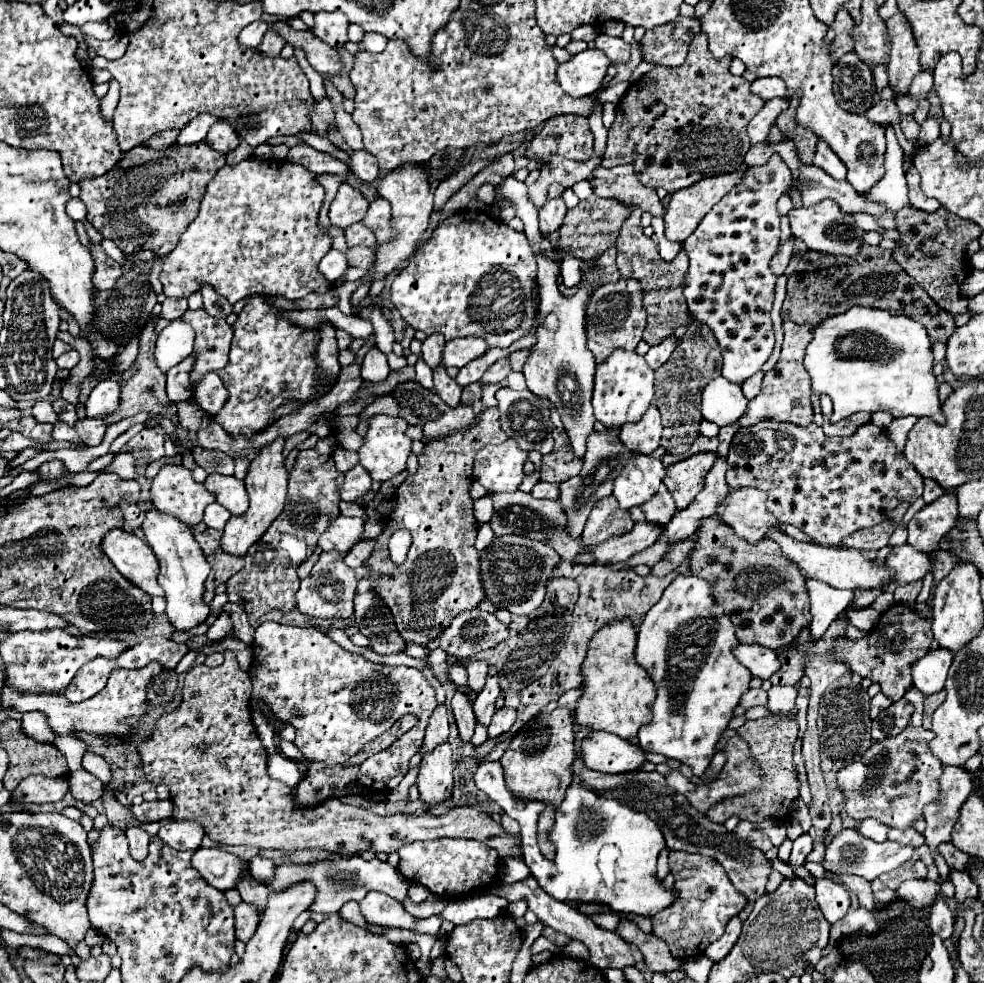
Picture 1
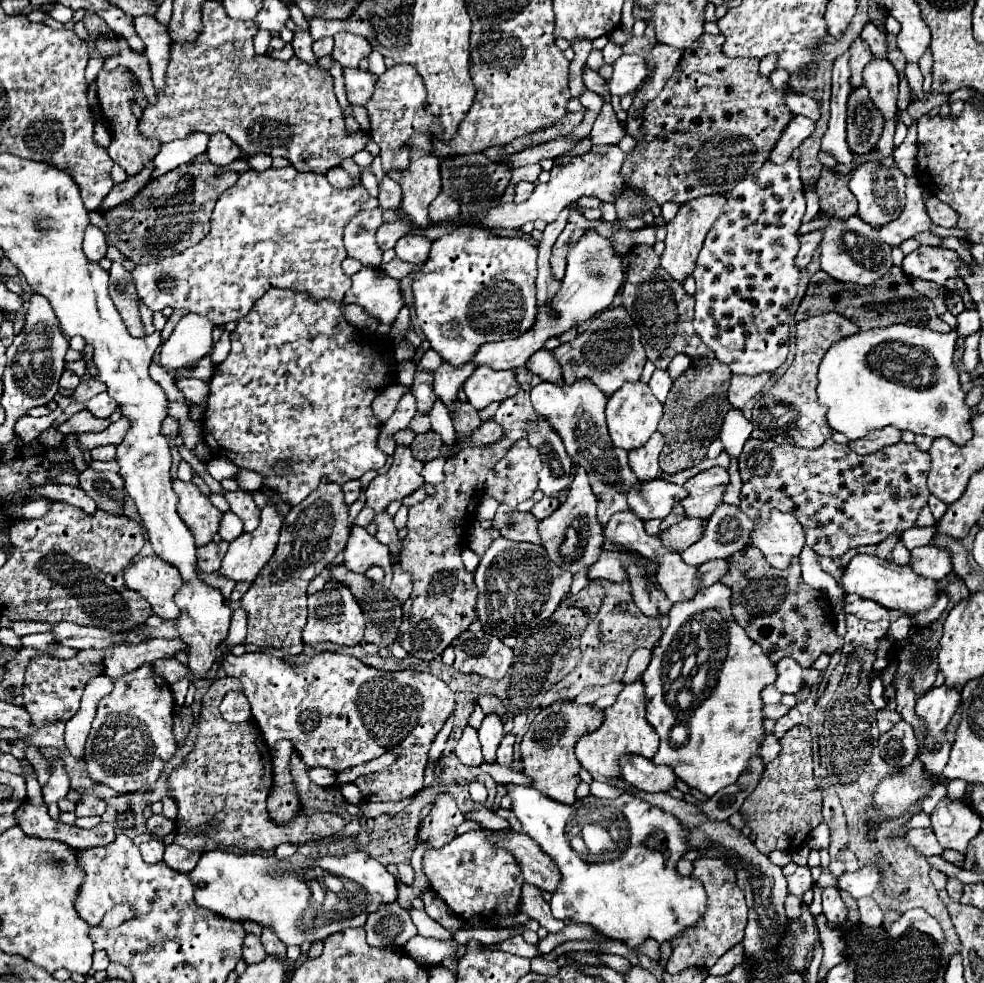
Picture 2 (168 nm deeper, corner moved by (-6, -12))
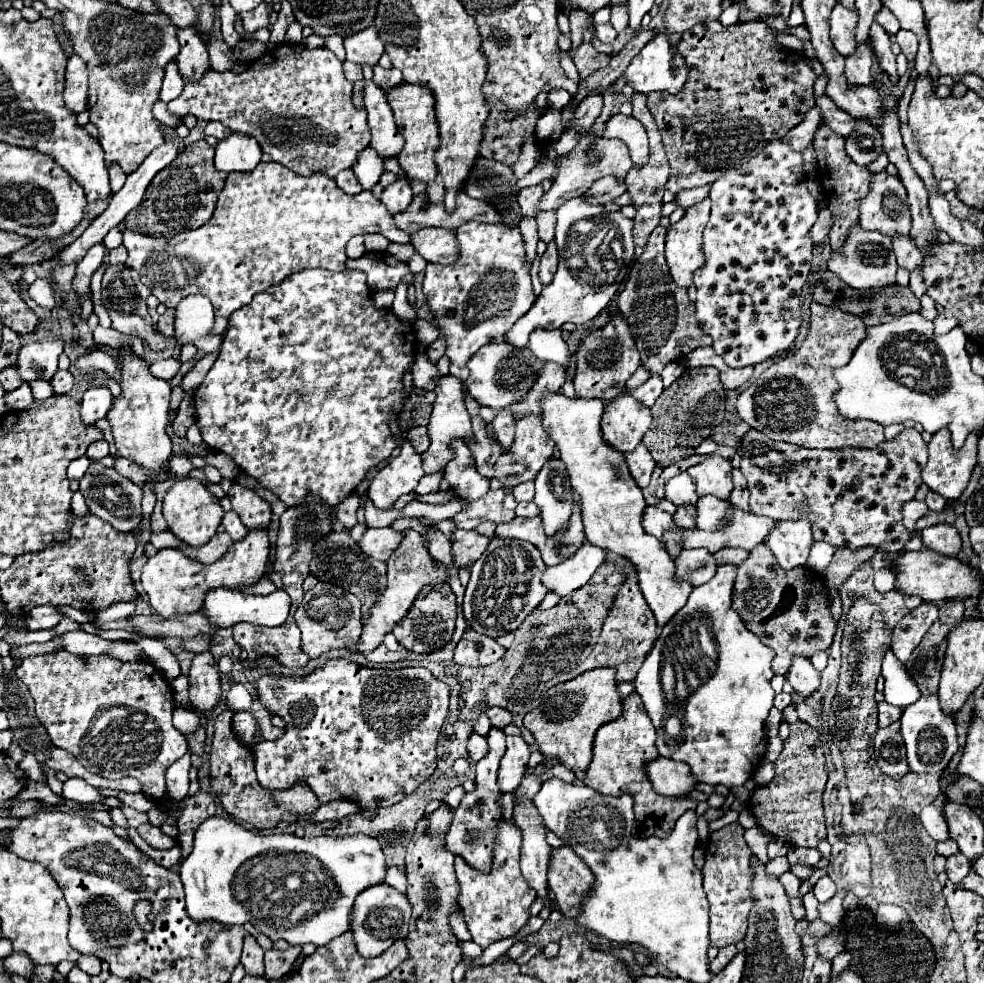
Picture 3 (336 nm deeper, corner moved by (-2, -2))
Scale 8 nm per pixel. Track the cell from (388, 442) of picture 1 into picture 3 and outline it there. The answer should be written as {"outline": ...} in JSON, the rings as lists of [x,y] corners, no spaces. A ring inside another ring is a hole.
{"outline":[[[405,440],[399,456],[395,456],[383,470],[377,472],[367,496],[373,500],[375,508],[391,510],[401,494],[409,494],[417,488],[421,476],[421,456]]]}

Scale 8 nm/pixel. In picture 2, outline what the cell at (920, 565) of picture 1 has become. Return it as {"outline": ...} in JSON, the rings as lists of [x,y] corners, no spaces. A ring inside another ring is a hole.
{"outline":[[[927,544],[923,548],[911,550],[911,570],[923,578],[931,578],[935,582],[943,580],[947,574],[951,574],[951,558],[947,550],[939,550],[933,544]]]}

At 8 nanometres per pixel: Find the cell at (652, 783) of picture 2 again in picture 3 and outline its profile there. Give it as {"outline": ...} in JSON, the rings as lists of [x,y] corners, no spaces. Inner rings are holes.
{"outline":[[[657,758],[653,764],[647,764],[647,776],[655,790],[663,796],[687,796],[697,786],[697,780],[687,764],[667,758]]]}

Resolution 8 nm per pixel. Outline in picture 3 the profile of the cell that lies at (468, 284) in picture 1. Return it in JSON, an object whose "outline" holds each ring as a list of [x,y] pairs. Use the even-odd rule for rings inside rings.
{"outline":[[[471,222],[463,224],[463,228],[457,228],[457,240],[461,248],[461,256],[453,266],[441,266],[441,264],[427,264],[425,268],[425,280],[423,280],[423,294],[435,314],[433,322],[445,334],[447,338],[447,356],[451,360],[449,374],[459,378],[463,384],[469,378],[467,360],[485,344],[499,340],[505,332],[511,330],[511,326],[519,320],[519,316],[525,316],[529,308],[535,302],[531,276],[529,276],[529,264],[525,262],[525,244],[521,238],[519,228],[507,228],[503,224],[483,224],[483,222]]]}

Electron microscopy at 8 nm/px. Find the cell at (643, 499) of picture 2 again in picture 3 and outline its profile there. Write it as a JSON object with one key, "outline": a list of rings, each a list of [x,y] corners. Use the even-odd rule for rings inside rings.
{"outline":[[[687,472],[677,474],[675,478],[671,478],[665,486],[667,492],[667,500],[671,500],[675,506],[683,506],[683,504],[697,504],[699,496],[695,492],[695,480],[691,480],[691,476]]]}

